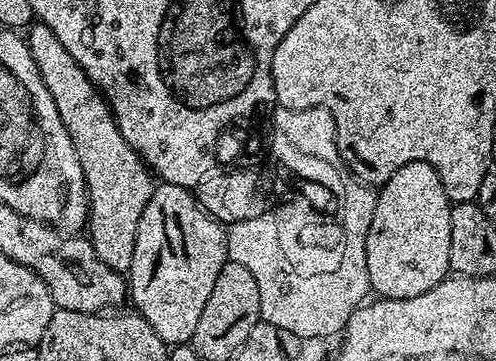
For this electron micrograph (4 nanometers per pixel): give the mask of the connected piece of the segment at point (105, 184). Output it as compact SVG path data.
M35 23L26 30L25 40L45 87L49 87L49 95L53 95L57 115L61 115L61 123L65 123L65 131L81 163L87 184L86 236L101 263L126 274L133 263L137 223L141 223L141 215L151 198L153 174L143 164L137 151L125 143L106 99L87 78L83 68L69 55L69 51L61 47L53 31Z

